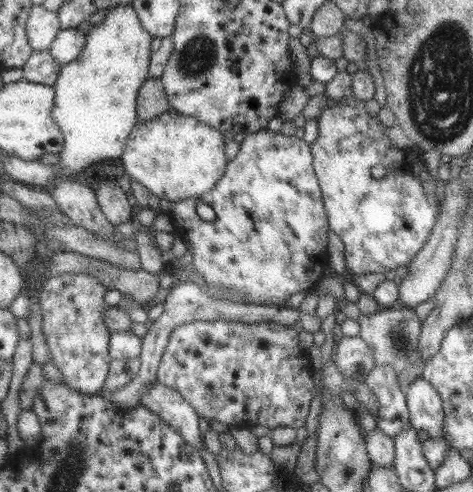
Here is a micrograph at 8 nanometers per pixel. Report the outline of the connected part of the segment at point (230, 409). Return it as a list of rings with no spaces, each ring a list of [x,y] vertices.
[[[197,320],[172,329],[161,354],[155,380],[176,390],[197,412],[198,417],[227,426],[249,429],[263,426],[274,429],[286,426],[298,429],[305,424],[310,400],[318,391],[312,383],[312,367],[307,350],[298,343],[292,326],[274,321],[242,323],[225,320]]]

